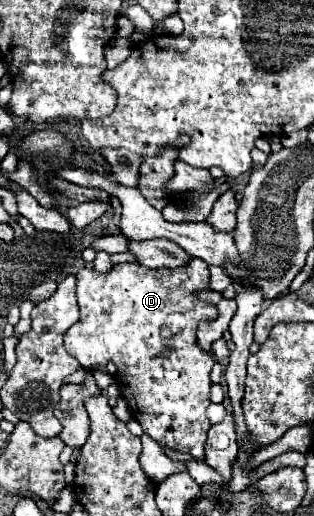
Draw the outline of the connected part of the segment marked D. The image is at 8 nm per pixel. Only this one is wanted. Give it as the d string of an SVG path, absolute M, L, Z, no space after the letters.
M192 258L186 266L174 270L150 270L138 264L120 264L114 266L110 274L100 274L94 268L82 268L76 274L80 322L64 336L66 350L78 358L84 368L104 364L106 360L116 364L116 384L128 400L134 418L150 438L160 446L190 453L198 461L205 460L206 432L210 428L206 408L210 404L210 370L214 360L198 346L196 328L200 322L216 318L216 306L196 302L194 294L208 288L208 278L208 264L200 258Z

